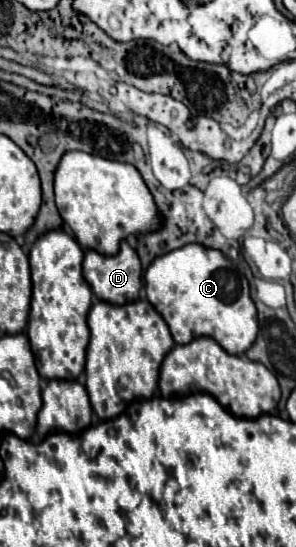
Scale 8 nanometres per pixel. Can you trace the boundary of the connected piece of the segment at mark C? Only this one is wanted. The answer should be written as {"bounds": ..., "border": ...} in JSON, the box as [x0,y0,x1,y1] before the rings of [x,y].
{"bounds":[145,245,257,355],"border":[[[185,245],[157,257],[145,273],[145,293],[147,301],[167,321],[177,345],[191,343],[197,337],[211,337],[229,355],[241,355],[257,337],[257,309],[249,293],[249,283],[221,251]]]}

